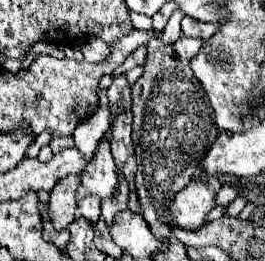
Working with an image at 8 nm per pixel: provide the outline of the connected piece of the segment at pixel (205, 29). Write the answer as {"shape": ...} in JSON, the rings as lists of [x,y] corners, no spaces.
{"shape":[[[183,17],[181,21],[181,31],[187,35],[187,37],[195,37],[195,39],[209,39],[215,31],[217,31],[217,23],[201,23],[201,21],[195,21],[193,17]]]}

